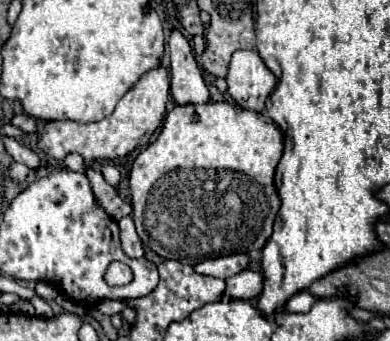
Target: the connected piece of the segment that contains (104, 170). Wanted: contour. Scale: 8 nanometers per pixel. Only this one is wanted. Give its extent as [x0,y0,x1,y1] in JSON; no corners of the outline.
[101,162,121,186]

